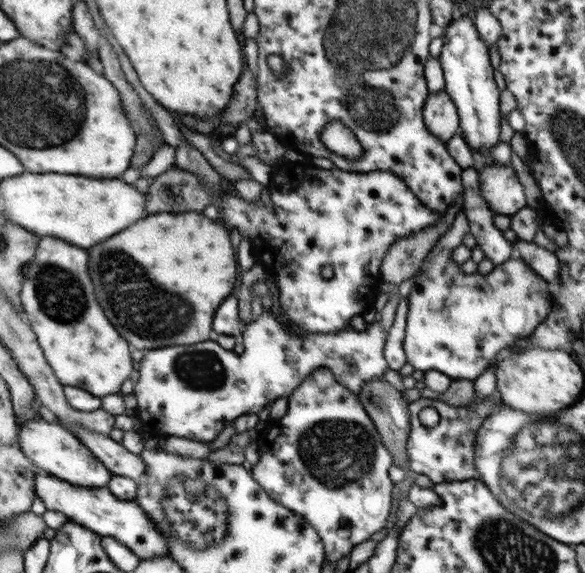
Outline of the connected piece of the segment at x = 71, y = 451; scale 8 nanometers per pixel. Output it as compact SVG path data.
M44 419L32 420L32 422L26 422L24 426L22 423L18 424L19 442L23 452L35 463L38 464L46 473L53 474L60 479L69 482L77 487L84 488L106 488L109 485L112 473L110 469L106 467L97 455L89 449L86 444L83 444L74 433L70 432L60 424L53 425L48 423Z

